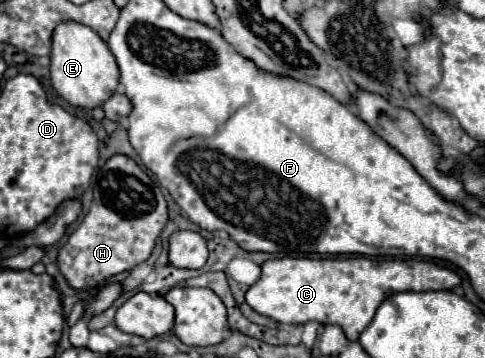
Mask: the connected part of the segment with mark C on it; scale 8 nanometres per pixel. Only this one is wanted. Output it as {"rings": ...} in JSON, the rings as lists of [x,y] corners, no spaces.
{"rings":[[[337,256],[337,258],[275,258],[275,260],[267,260],[267,262],[261,264],[261,276],[259,276],[259,280],[257,280],[253,286],[249,286],[249,290],[245,292],[245,302],[247,302],[255,312],[259,312],[259,314],[263,314],[263,316],[269,316],[269,318],[273,318],[275,322],[281,322],[281,324],[305,324],[305,322],[311,322],[311,320],[321,322],[321,324],[337,324],[337,326],[343,328],[347,340],[357,342],[357,340],[359,340],[359,334],[369,326],[369,322],[371,322],[373,316],[375,316],[375,310],[379,308],[379,304],[381,304],[385,298],[389,298],[389,296],[393,296],[393,294],[397,294],[397,292],[409,292],[409,290],[411,290],[411,292],[451,290],[451,288],[455,288],[455,286],[459,286],[459,284],[461,284],[461,278],[459,278],[455,272],[451,272],[451,270],[447,270],[447,268],[441,268],[441,266],[433,264],[433,262],[423,262],[423,260],[371,260],[371,258],[365,258],[365,256]]]}

